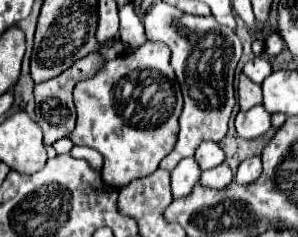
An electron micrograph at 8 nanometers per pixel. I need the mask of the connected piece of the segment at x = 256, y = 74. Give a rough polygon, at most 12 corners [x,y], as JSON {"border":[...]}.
{"border":[[254,58],[244,64],[244,74],[262,84],[272,72],[270,62]]}

